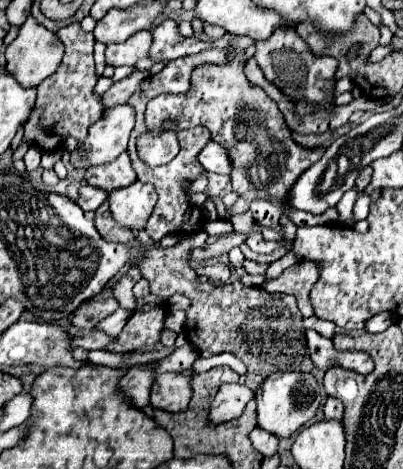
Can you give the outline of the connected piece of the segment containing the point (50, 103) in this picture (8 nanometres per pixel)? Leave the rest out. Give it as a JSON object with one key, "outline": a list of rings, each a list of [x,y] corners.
{"outline":[[[72,23],[68,27],[62,27],[56,37],[64,43],[64,59],[56,73],[52,73],[36,87],[36,107],[32,109],[32,115],[24,125],[24,139],[42,151],[58,149],[66,137],[82,141],[88,133],[88,127],[96,123],[104,113],[100,97],[92,93],[98,81],[92,57],[94,35],[86,33],[80,23]]]}

